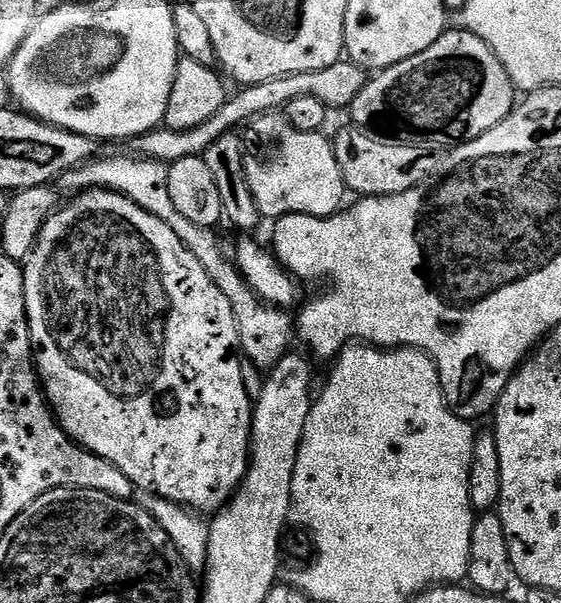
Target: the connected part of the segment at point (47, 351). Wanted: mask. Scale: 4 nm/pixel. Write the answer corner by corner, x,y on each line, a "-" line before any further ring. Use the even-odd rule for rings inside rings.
104,189
82,191
74,194
70,199
73,200
66,207
65,204
58,206
53,216
45,222
37,238
37,244
33,246
33,252
29,254
29,258
23,264
25,273
25,312
27,313
27,321
29,322
29,339
33,342
35,366
45,392
45,397
49,400
50,408
53,414
56,415
58,423
61,424
61,428
73,438
74,443
78,443
81,447
86,447
91,453
103,457
103,461
111,461
111,465
115,465
115,469
119,469
119,473
123,473
123,477
127,477
132,481
137,491
150,491
159,497
167,497
167,501
175,501
179,505
188,507
190,511
216,513
225,507
229,500
237,494
237,490
241,488
245,474
249,471
249,456
251,454
251,440
253,437
253,408
255,404
250,399
250,388
245,388
245,371
241,368
243,355
241,352
240,335
236,325
235,313
232,312
231,302
227,301
227,297
223,293
219,293
219,285
215,285
215,281
211,281
207,269
203,269
203,265
199,265
195,253
188,251
183,245
183,241
179,241
175,229
171,229
171,225
159,221
159,217
147,213
147,209
135,205
135,201
131,201
125,195
120,195
117,191
107,191

